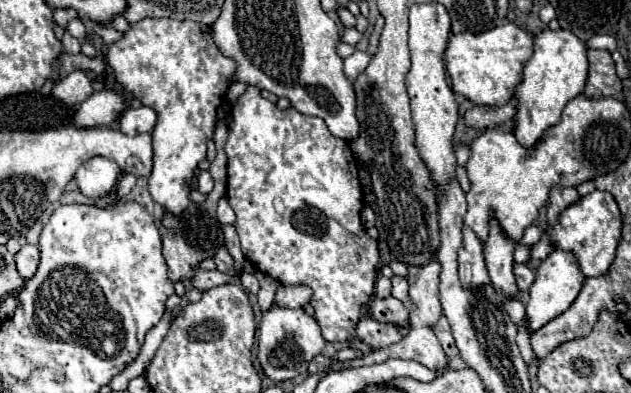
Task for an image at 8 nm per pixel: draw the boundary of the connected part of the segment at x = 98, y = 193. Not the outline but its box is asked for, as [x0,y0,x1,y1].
[75,157,121,199]

